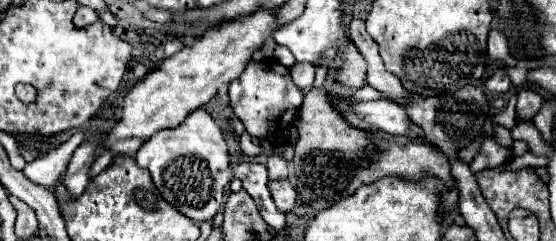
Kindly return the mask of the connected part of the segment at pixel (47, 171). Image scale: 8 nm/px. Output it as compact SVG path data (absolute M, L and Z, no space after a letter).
M82 132L74 134L68 142L64 142L56 150L40 154L36 160L28 162L24 166L24 170L22 170L22 174L28 176L28 180L32 180L32 182L36 182L36 184L40 184L44 188L54 188L60 182L60 178L64 176L72 152L82 142L84 142L84 134Z

